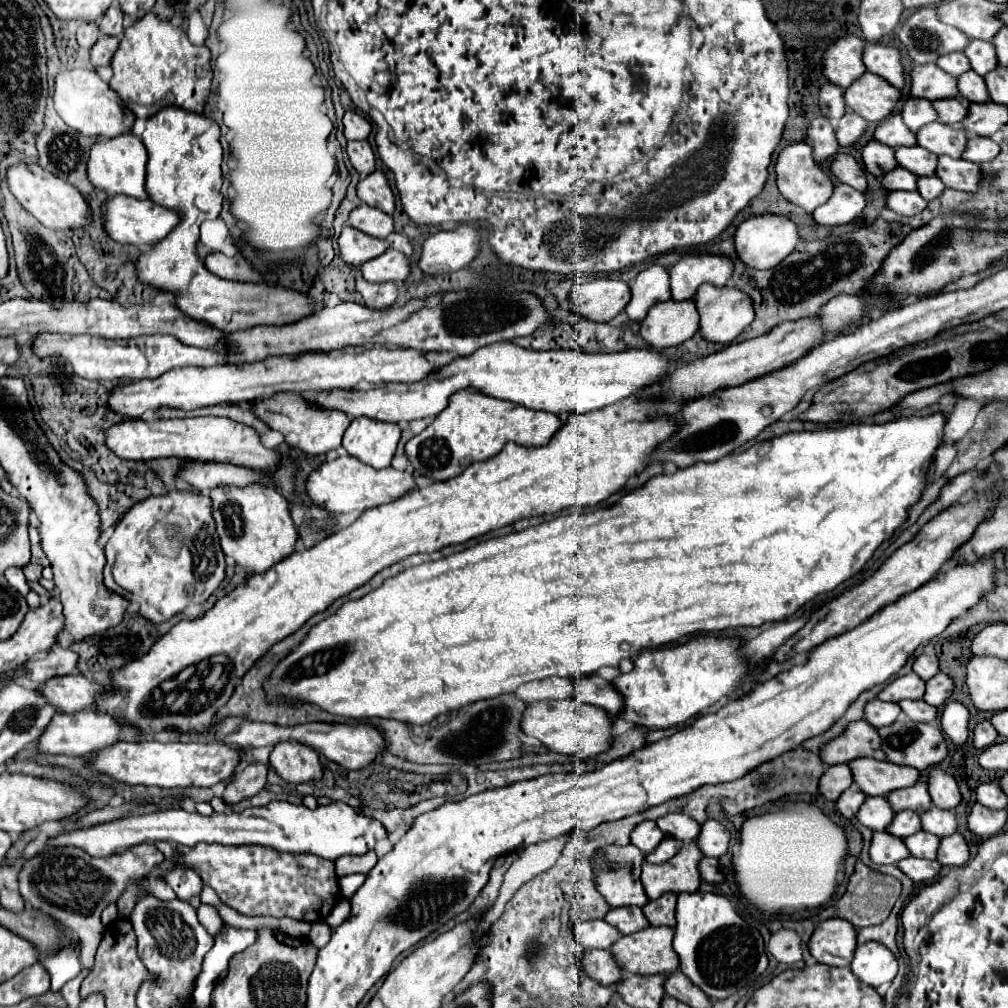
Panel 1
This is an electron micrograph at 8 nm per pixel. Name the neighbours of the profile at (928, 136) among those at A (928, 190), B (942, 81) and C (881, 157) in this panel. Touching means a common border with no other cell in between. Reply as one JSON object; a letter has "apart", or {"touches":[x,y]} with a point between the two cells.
{"A":"apart","B":"apart","C":"apart"}

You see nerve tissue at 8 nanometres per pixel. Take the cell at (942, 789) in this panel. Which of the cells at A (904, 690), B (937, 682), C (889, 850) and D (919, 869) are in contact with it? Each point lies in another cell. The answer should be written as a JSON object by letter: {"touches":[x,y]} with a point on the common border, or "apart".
{"A":"apart","B":"apart","C":"apart","D":"apart"}

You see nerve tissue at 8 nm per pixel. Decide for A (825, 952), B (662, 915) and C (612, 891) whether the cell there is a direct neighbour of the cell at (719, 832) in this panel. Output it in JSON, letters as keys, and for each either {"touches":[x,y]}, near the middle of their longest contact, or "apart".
{"A":"apart","B":"apart","C":"apart"}

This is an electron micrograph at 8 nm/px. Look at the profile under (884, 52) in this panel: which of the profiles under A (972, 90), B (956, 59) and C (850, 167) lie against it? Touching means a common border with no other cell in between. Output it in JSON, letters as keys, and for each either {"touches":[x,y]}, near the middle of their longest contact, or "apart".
{"A":"apart","B":"apart","C":"apart"}

